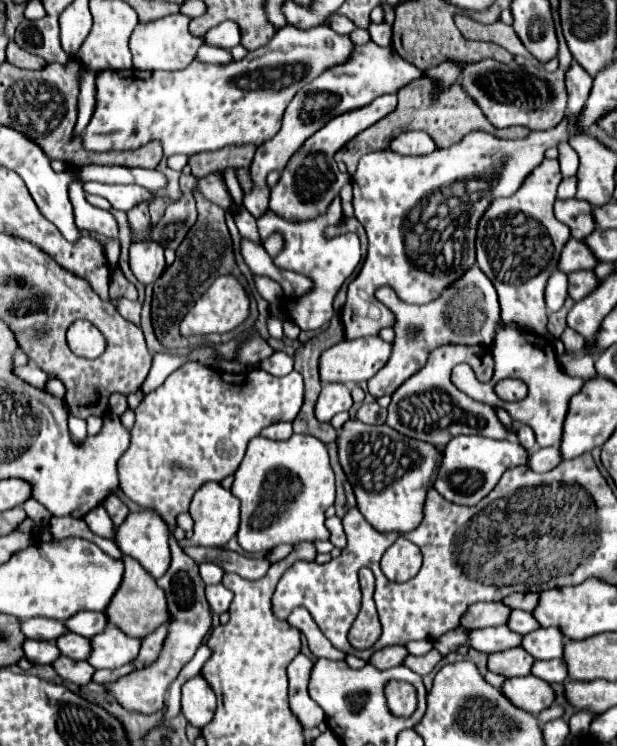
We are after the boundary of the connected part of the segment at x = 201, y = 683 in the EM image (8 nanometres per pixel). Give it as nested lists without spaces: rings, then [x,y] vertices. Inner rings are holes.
[[[201,674],[193,676],[183,684],[181,696],[181,712],[195,728],[203,728],[211,722],[215,712],[215,692],[205,682]]]

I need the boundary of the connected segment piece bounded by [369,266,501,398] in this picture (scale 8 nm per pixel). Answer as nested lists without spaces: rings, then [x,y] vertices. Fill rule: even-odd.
[[[477,266],[471,268],[453,286],[449,286],[437,300],[423,304],[423,306],[413,306],[413,304],[395,300],[395,292],[389,286],[379,288],[375,296],[395,314],[397,322],[395,322],[393,354],[389,362],[369,380],[369,394],[373,398],[385,396],[385,394],[391,396],[413,372],[425,366],[429,352],[441,344],[485,344],[489,346],[495,338],[499,320],[501,320],[497,292]],[[449,304],[453,304],[453,318],[447,308]]]

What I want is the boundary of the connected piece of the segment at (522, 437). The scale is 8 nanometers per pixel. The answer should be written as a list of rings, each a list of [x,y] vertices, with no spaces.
[[[521,424],[521,426],[517,428],[517,436],[519,436],[519,442],[521,442],[529,452],[537,450],[537,440],[535,440],[535,434],[533,434],[533,430],[531,430],[529,426]]]

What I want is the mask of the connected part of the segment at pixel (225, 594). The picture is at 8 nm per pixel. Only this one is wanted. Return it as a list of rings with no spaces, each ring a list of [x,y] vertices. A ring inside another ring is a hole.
[[[215,584],[215,586],[207,586],[207,600],[209,606],[215,614],[223,614],[229,610],[229,604],[233,600],[233,592],[229,592],[225,586]]]

